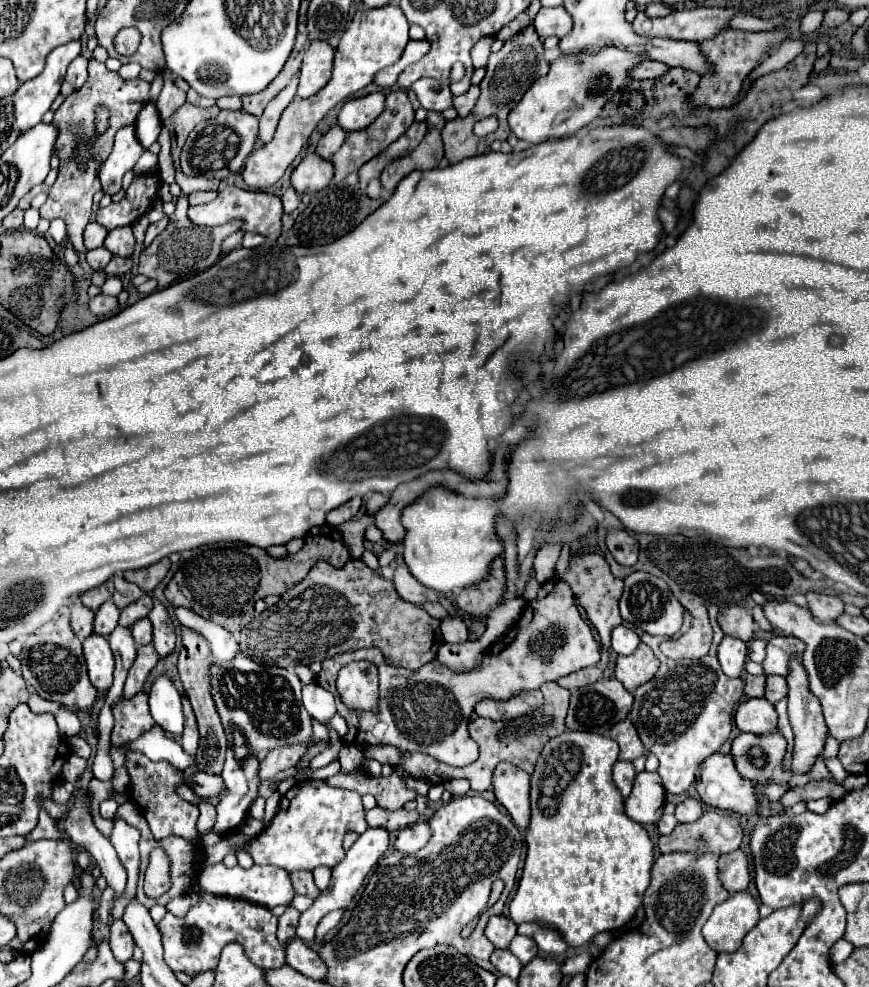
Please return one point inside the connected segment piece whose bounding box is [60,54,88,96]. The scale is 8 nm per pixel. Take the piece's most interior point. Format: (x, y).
(76, 74)

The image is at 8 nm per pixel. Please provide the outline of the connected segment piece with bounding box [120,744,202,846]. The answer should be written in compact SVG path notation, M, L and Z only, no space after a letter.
M122 744L120 746L126 754L126 760L124 760L124 766L128 770L128 776L130 776L130 800L140 808L142 816L148 820L148 825L152 834L156 840L166 838L170 834L176 834L176 836L182 836L186 838L188 842L194 842L196 846L200 844L202 846L202 836L196 832L196 820L198 820L198 806L186 802L184 798L180 798L178 794L178 786L184 786L184 774L170 766L168 762L152 762L148 760L142 752L136 752L136 750L130 750L128 744Z

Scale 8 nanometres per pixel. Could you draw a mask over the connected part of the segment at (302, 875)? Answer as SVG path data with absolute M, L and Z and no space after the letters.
M292 872L290 880L296 894L304 894L308 898L316 898L320 894L320 890L312 882L312 872Z

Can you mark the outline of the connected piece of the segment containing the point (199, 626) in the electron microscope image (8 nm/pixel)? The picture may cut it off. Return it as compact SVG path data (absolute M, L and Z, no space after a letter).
M176 608L176 618L180 620L182 626L186 626L206 638L214 658L230 660L236 656L236 652L238 652L236 638L228 630L218 626L216 622L210 622L210 620L202 618L200 614L194 614L192 610L186 610L186 608Z

